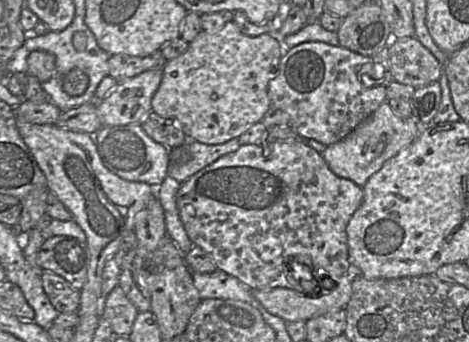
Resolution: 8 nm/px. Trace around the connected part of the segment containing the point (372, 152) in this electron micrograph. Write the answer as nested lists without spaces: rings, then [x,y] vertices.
[[[386,100],[346,137],[328,145],[322,156],[333,173],[363,187],[385,161],[412,143],[421,129],[413,117],[403,119],[395,114]]]

